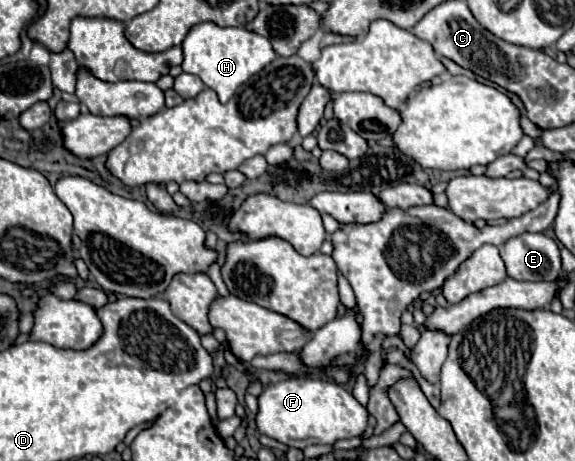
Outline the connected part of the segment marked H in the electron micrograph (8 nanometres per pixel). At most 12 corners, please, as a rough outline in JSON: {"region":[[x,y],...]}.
{"region":[[201,22],[183,72],[227,102],[275,58],[267,38]]}

